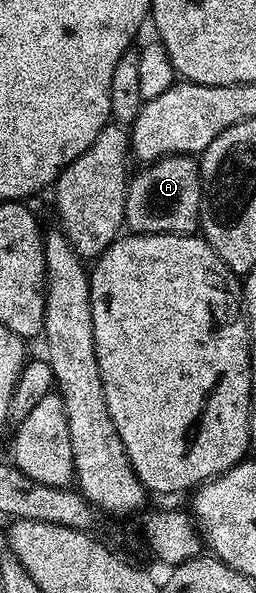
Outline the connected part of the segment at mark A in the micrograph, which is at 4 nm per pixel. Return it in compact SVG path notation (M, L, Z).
M163 156L152 160L139 173L130 177L125 198L126 227L135 234L174 232L186 236L200 231L199 211L203 197L203 179L199 176L199 160L190 156Z

